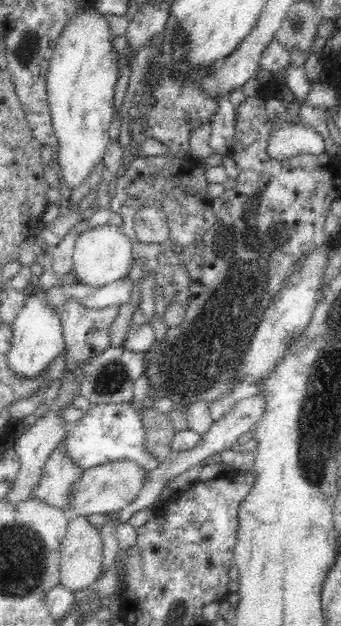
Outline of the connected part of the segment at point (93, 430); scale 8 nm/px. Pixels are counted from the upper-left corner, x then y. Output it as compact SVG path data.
M132 402L91 405L86 415L70 427L65 438L68 458L83 470L117 460L134 461L153 470L160 462L144 446L145 431L142 419Z

